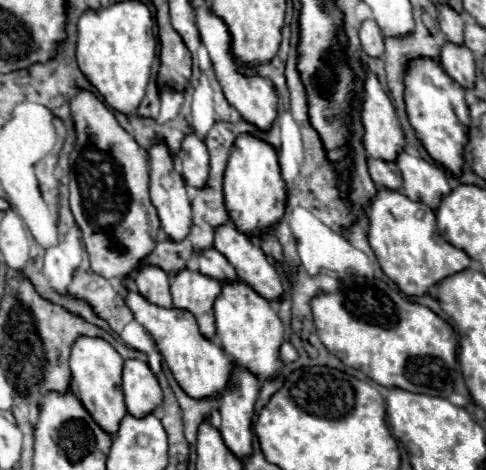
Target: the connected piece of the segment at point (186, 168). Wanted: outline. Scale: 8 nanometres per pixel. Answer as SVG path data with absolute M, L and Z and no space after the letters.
M194 132L184 136L178 160L182 164L182 176L188 184L200 188L200 184L208 180L208 156L210 154L202 138L198 138Z

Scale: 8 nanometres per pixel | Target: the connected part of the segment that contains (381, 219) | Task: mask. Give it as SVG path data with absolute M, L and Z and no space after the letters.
M380 188L368 206L370 246L380 262L382 272L408 296L426 294L428 288L438 284L442 278L462 272L470 266L470 256L440 236L434 214L430 212L428 220L422 208L424 206L420 202L412 202L402 192L388 188Z

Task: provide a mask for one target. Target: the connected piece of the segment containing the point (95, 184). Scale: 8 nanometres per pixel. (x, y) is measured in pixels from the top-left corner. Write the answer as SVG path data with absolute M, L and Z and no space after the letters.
M78 90L70 100L70 112L76 128L76 144L70 154L70 208L90 256L90 266L104 278L128 276L140 266L158 240L158 212L148 196L148 154L118 124L112 110L90 90Z

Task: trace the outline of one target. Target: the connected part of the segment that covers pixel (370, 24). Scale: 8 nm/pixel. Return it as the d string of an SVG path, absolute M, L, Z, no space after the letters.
M366 20L360 28L360 42L362 42L362 48L368 56L382 56L384 52L384 36L378 28L378 24L374 20Z

